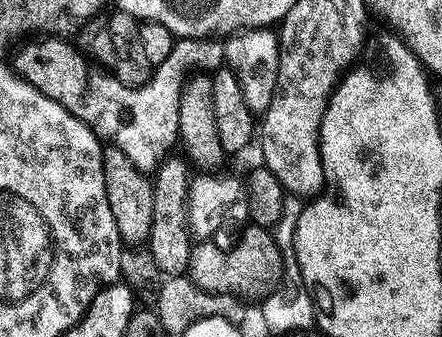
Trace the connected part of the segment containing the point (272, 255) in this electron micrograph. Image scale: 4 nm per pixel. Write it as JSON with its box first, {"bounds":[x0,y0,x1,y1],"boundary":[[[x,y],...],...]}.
{"bounds":[187,226,284,302],"boundary":[[[247,226],[243,237],[232,248],[218,248],[215,244],[196,243],[191,250],[187,272],[201,290],[213,294],[235,296],[244,302],[263,301],[273,294],[283,281],[284,253],[279,253],[272,233],[265,228]]]}

